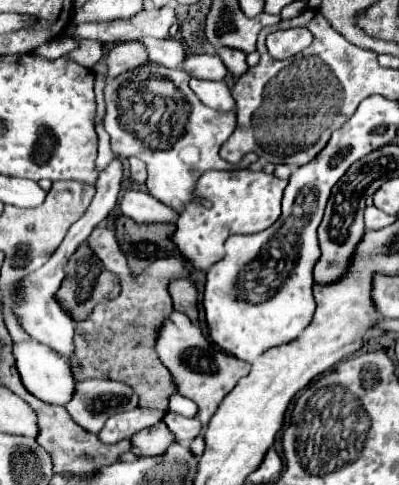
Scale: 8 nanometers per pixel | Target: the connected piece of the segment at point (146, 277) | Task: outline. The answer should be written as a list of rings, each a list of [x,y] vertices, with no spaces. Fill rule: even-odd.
[[[94,228],[94,232],[88,238],[88,244],[92,244],[92,250],[104,262],[104,266],[120,278],[122,290],[118,298],[104,304],[96,304],[96,308],[86,320],[76,322],[74,354],[70,358],[74,380],[84,380],[84,378],[120,380],[140,396],[138,402],[140,406],[166,412],[170,396],[178,392],[172,374],[162,366],[152,346],[156,340],[156,328],[164,318],[168,318],[168,314],[174,308],[184,312],[192,322],[196,322],[198,318],[198,308],[196,308],[198,294],[194,284],[186,280],[188,270],[184,268],[184,260],[176,256],[156,260],[140,276],[134,276],[126,264],[126,256],[118,248],[112,228]],[[168,294],[172,296],[172,300]]]

